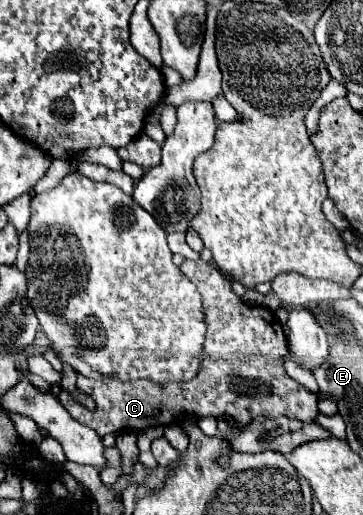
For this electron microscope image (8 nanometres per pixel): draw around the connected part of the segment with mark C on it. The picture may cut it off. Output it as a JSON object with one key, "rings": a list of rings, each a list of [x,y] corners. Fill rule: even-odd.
{"rings":[[[186,259],[180,271],[198,287],[206,313],[206,343],[198,375],[190,381],[170,385],[154,385],[146,379],[122,383],[114,377],[86,379],[78,375],[76,387],[96,401],[96,411],[90,413],[66,391],[60,391],[58,399],[70,411],[70,415],[78,423],[86,423],[88,427],[92,427],[100,437],[104,437],[106,433],[116,433],[120,429],[140,431],[154,423],[158,425],[158,421],[164,425],[180,413],[192,413],[196,417],[228,415],[236,419],[238,427],[244,427],[258,417],[270,419],[280,415],[306,423],[314,421],[314,417],[318,415],[318,397],[314,401],[312,391],[286,375],[282,365],[284,353],[288,353],[286,339],[273,313],[263,306],[252,309],[250,305],[246,305],[230,289],[230,279],[224,277],[212,263]]]}

